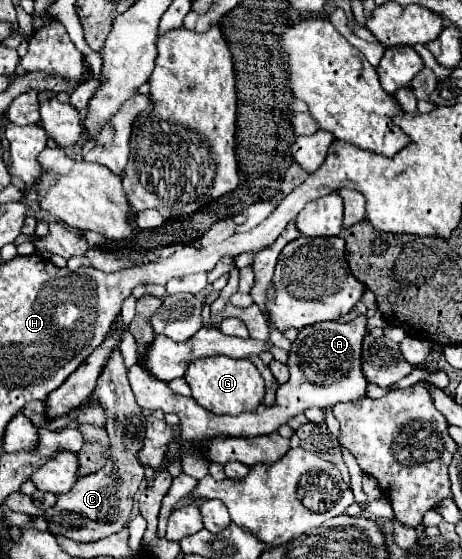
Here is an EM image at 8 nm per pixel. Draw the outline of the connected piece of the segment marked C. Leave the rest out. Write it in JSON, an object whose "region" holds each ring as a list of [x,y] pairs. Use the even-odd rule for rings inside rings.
{"region":[[[118,347],[112,349],[102,373],[98,377],[94,395],[106,415],[106,431],[108,431],[110,445],[112,445],[110,459],[106,461],[104,469],[100,469],[94,475],[80,477],[68,493],[56,495],[54,507],[44,511],[44,515],[42,515],[42,519],[46,519],[48,531],[52,535],[64,535],[78,543],[98,541],[98,539],[104,539],[104,537],[124,529],[130,519],[130,513],[132,513],[134,495],[140,487],[140,481],[144,479],[144,469],[136,463],[136,455],[144,441],[146,417],[142,415],[142,407],[138,407],[134,401],[134,393],[132,393],[132,389],[128,385],[128,377],[126,377],[124,357]]]}

